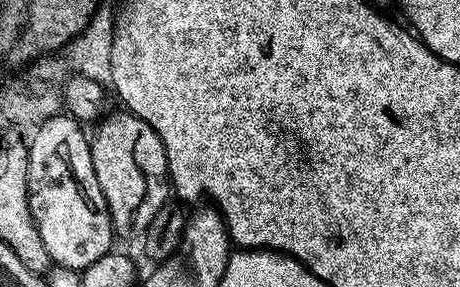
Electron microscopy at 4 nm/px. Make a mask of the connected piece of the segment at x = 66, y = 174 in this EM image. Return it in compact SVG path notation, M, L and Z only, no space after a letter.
M59 114L51 117L50 120L44 121L39 125L33 133L34 141L29 141L29 160L27 162L27 194L30 202L30 213L34 219L34 225L38 228L40 238L44 242L44 246L48 246L48 254L51 261L60 268L76 268L84 269L92 266L92 262L96 262L100 258L104 258L107 252L111 251L113 240L116 240L114 225L110 223L110 211L106 205L104 194L100 190L100 182L96 182L96 170L92 170L92 154L90 153L90 140L88 136L82 133L83 125L73 118L70 114Z

